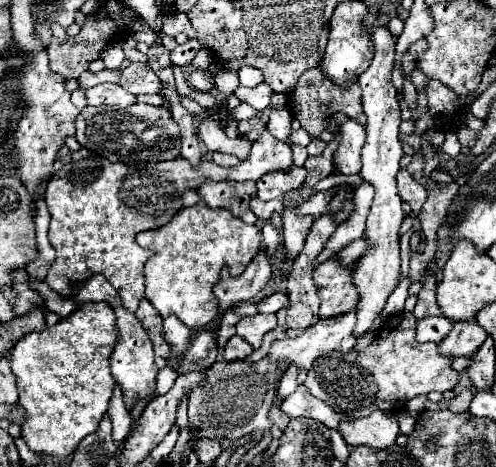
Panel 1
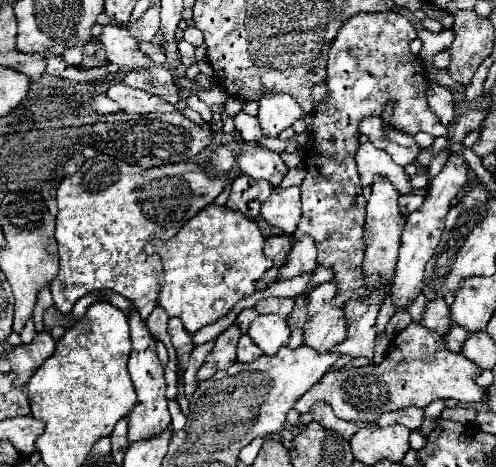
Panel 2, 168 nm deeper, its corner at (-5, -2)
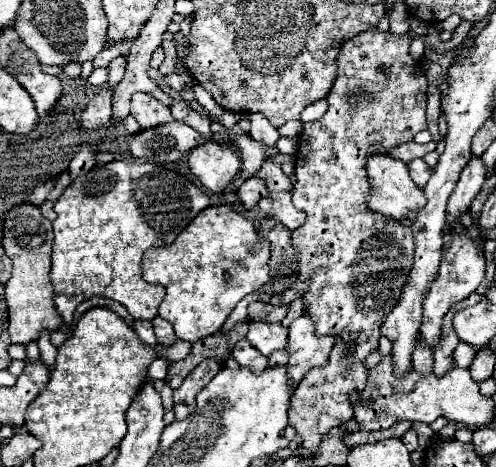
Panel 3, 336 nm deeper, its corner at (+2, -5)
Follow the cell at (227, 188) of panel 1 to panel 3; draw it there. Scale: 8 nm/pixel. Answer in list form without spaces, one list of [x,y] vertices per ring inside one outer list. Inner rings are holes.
[[[250,177],[250,179],[246,179],[246,181],[240,185],[240,189],[236,191],[236,195],[238,195],[238,199],[242,201],[242,205],[244,205],[246,209],[252,209],[264,195],[268,195],[266,183],[264,183],[262,179]]]

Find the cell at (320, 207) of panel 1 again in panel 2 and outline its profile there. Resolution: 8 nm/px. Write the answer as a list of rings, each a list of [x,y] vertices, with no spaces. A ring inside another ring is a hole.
[[[377,12],[377,14],[357,14],[349,22],[345,22],[331,44],[329,62],[327,62],[327,88],[331,88],[331,100],[327,104],[319,104],[313,112],[313,132],[311,132],[311,150],[315,154],[307,154],[307,176],[301,184],[301,202],[303,202],[303,218],[293,232],[293,236],[311,236],[319,250],[317,264],[333,270],[333,282],[337,284],[339,292],[335,294],[335,306],[345,308],[347,300],[355,296],[367,296],[363,284],[363,256],[365,256],[365,236],[363,236],[363,220],[365,220],[365,206],[367,200],[361,194],[359,174],[355,166],[355,152],[359,148],[359,120],[363,116],[381,116],[387,104],[393,106],[391,126],[403,130],[405,134],[429,132],[433,136],[445,136],[447,128],[439,122],[439,118],[431,112],[427,104],[425,90],[429,88],[429,78],[425,74],[425,66],[418,55],[411,54],[409,44],[417,38],[415,26],[397,12]]]

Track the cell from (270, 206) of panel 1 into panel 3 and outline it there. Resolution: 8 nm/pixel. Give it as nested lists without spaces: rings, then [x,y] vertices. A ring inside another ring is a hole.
[[[286,191],[280,193],[268,193],[264,199],[258,201],[258,209],[266,215],[266,217],[274,217],[280,223],[284,223],[288,229],[296,229],[304,223],[304,213],[298,211],[292,205],[292,199]]]

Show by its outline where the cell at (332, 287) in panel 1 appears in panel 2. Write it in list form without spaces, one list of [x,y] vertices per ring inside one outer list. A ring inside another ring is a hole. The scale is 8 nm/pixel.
[[[325,282],[309,294],[307,306],[307,324],[305,344],[309,348],[317,348],[317,352],[327,352],[347,336],[347,322],[343,310],[333,306],[333,298],[337,292],[335,282]]]

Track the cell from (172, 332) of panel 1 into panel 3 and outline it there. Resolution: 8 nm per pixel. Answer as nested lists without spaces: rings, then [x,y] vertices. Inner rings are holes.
[[[154,317],[152,325],[154,325],[154,333],[156,333],[156,339],[158,339],[158,343],[160,343],[160,345],[170,347],[170,345],[174,345],[174,343],[176,343],[174,329],[172,329],[172,325],[170,325],[168,321],[164,321],[162,317]]]

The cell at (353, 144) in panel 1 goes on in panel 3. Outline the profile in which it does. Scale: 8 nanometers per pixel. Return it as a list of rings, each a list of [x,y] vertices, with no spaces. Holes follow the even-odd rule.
[[[370,155],[366,159],[366,175],[370,183],[370,195],[368,195],[368,207],[372,211],[378,211],[386,217],[402,219],[408,211],[416,211],[424,205],[424,193],[422,189],[410,179],[406,163],[400,159],[394,159],[392,155]]]

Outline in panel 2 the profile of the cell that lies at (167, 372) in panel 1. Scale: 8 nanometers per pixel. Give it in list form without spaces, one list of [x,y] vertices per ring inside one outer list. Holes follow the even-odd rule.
[[[176,400],[168,402],[168,409],[171,415],[171,425],[174,431],[180,430],[187,423],[187,418],[182,413],[179,404]]]

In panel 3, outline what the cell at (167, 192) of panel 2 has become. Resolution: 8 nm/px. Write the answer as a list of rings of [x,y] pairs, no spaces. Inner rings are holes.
[[[110,161],[104,165],[92,167],[86,175],[76,177],[54,203],[56,221],[54,227],[54,245],[52,245],[52,287],[54,303],[64,323],[72,323],[74,309],[90,299],[92,295],[102,295],[122,303],[134,319],[152,321],[156,309],[164,299],[164,287],[146,283],[142,277],[142,255],[150,247],[170,245],[176,235],[202,211],[208,207],[208,195],[196,187],[186,177],[168,171],[152,163],[136,161]]]

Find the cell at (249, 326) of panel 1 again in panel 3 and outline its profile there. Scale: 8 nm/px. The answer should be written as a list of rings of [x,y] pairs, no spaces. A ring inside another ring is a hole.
[[[250,321],[250,329],[246,339],[262,353],[270,355],[276,349],[284,349],[288,345],[288,329],[284,329],[280,323],[258,323]]]

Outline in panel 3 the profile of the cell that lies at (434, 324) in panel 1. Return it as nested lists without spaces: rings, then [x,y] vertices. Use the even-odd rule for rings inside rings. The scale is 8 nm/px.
[[[460,341],[458,347],[454,349],[454,365],[458,365],[458,367],[470,367],[472,355],[476,355],[476,349],[470,347],[468,343]]]

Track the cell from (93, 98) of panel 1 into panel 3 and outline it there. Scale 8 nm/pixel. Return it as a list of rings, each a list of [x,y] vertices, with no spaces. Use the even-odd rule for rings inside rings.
[[[150,93],[132,95],[132,115],[142,129],[172,121],[170,109],[164,103],[160,103],[156,97],[152,97]]]

